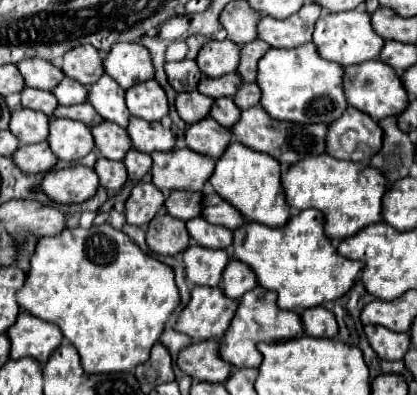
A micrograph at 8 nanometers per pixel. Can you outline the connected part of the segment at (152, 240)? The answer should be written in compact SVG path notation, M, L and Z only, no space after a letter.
M161 209L147 229L147 243L153 253L159 255L177 255L191 241L185 221L171 217L165 209Z

